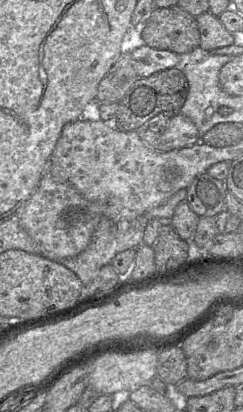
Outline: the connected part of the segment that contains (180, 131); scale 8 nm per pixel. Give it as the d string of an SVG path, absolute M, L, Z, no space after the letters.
M180 112L172 115L165 131L160 136L156 151L169 152L193 146L200 142L196 125Z

